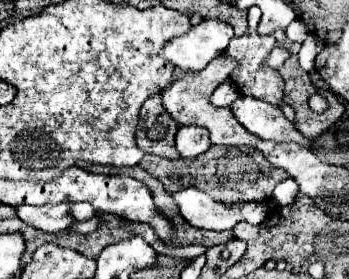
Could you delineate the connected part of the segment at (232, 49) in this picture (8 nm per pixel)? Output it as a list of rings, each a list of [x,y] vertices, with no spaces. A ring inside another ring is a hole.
[[[251,28],[249,34],[241,36],[241,38],[233,38],[229,44],[229,50],[225,50],[225,56],[229,56],[231,60],[237,62],[235,70],[231,72],[231,80],[237,84],[237,90],[241,94],[259,98],[259,100],[267,100],[271,104],[279,106],[284,113],[285,117],[294,124],[295,111],[291,106],[283,102],[283,78],[277,70],[265,66],[265,58],[269,56],[269,52],[277,46],[277,40],[273,36],[259,36],[255,28]]]

